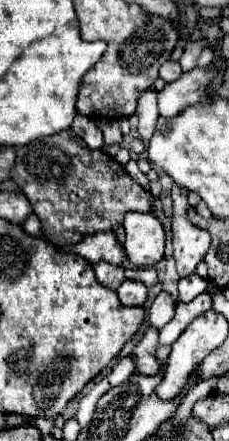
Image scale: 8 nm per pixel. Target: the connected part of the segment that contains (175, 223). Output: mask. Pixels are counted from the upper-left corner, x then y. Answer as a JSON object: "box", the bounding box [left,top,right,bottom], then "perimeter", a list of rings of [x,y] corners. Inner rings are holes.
{"box":[171,183,211,277],"perimeter":[[[175,183],[171,187],[171,197],[173,197],[171,231],[173,231],[177,271],[181,277],[187,277],[195,273],[195,267],[203,259],[203,253],[207,253],[211,237],[207,231],[201,231],[199,227],[191,225],[191,221],[187,219],[187,209],[189,209],[187,189]]]}

